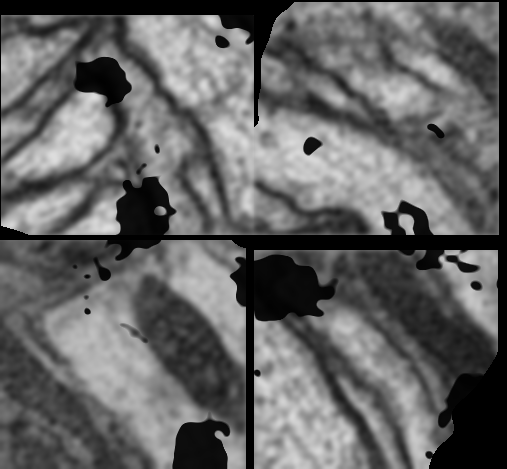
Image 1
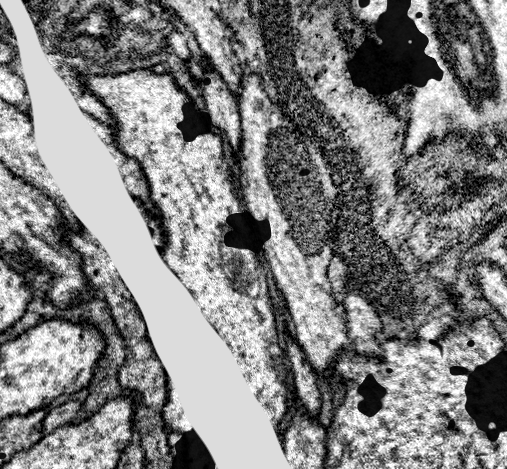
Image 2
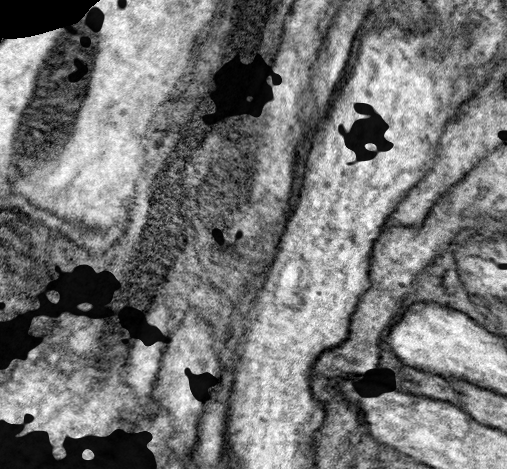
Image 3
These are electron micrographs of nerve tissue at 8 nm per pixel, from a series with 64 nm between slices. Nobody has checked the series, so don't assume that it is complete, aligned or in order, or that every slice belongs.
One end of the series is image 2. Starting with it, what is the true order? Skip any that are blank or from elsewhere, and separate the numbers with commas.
2, 3, 1

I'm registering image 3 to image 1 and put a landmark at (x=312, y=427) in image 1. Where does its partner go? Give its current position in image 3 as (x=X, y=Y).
(x=379, y=89)

